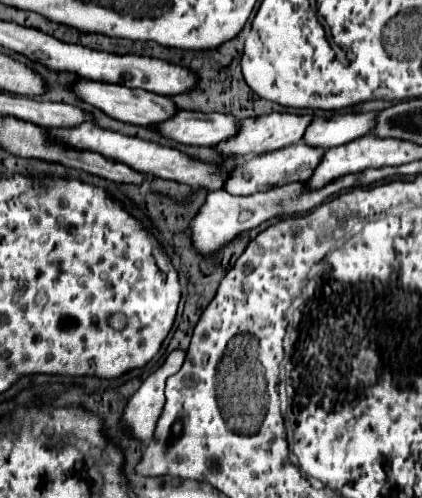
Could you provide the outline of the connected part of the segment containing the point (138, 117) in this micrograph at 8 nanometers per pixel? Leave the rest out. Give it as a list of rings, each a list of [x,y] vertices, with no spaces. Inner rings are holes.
[[[78,80],[74,84],[74,92],[78,94],[80,100],[96,106],[98,110],[108,114],[110,118],[116,118],[116,120],[122,120],[128,124],[136,124],[136,126],[154,126],[154,124],[170,120],[178,112],[178,106],[168,96],[160,96],[160,94],[146,92],[146,90],[132,90],[132,88],[118,86],[118,84]]]

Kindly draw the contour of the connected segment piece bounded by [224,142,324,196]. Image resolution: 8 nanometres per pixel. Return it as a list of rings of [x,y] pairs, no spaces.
[[[304,142],[300,144],[292,144],[292,146],[284,146],[280,150],[268,152],[268,154],[260,154],[256,158],[248,158],[248,162],[240,162],[234,170],[234,174],[228,178],[224,190],[230,194],[256,194],[256,192],[266,192],[270,188],[278,188],[290,182],[298,182],[298,180],[310,180],[316,166],[320,164],[324,156],[322,148],[314,148],[314,146],[304,146]]]

